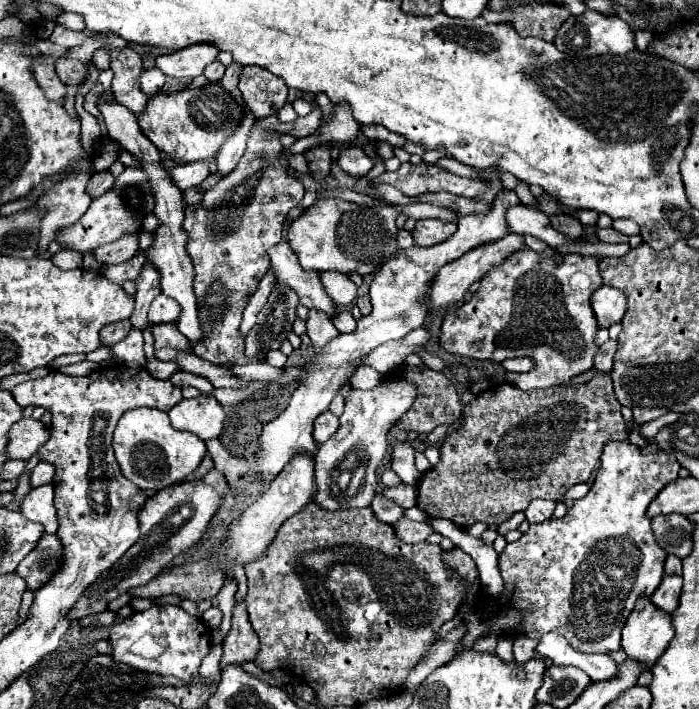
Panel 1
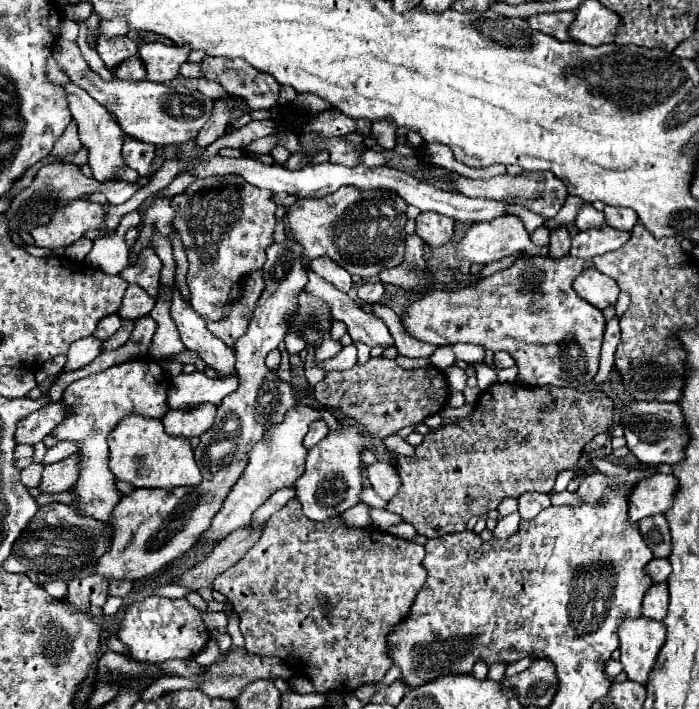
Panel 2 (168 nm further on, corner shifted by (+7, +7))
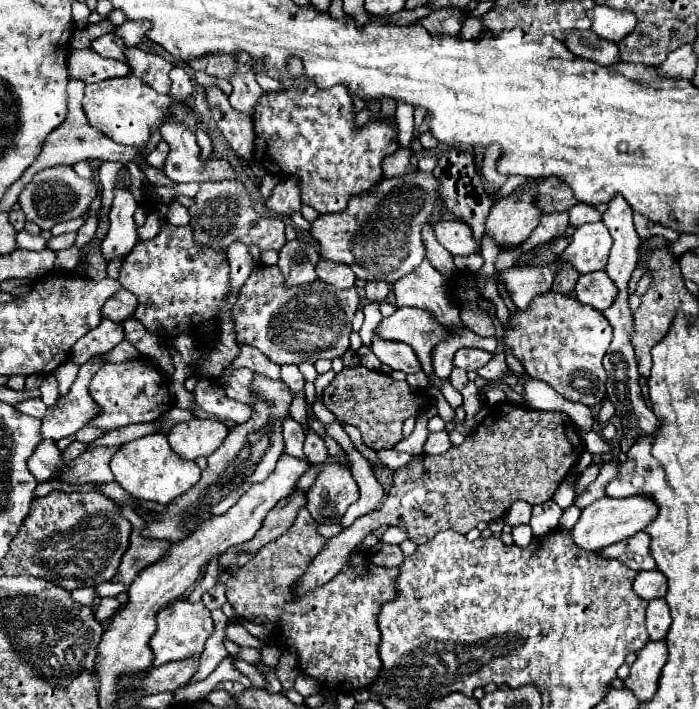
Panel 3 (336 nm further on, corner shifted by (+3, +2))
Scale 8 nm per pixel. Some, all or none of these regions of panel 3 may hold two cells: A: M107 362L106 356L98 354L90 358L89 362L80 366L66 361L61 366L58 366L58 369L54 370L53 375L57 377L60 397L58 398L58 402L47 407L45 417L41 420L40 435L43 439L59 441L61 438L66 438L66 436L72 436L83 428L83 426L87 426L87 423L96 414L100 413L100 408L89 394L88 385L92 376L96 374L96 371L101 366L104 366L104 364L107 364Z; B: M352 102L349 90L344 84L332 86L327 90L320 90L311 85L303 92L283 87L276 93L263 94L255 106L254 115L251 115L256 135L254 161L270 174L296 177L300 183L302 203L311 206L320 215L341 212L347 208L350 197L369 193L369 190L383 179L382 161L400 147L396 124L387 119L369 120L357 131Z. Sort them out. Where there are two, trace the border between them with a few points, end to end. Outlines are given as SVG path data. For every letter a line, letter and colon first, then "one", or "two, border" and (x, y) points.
A: two, border (79, 366), (78, 373), (69, 389), (60, 397)
B: one

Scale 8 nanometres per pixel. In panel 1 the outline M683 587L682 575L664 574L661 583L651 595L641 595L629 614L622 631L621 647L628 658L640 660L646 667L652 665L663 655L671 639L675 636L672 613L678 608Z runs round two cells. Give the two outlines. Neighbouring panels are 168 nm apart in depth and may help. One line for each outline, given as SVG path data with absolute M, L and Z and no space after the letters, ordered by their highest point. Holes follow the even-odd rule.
M664 574L661 579L661 583L657 586L653 594L650 595L651 602L672 614L678 608L680 594L683 587L682 575L668 575Z
M641 595L623 627L621 647L628 658L652 667L674 636L672 614L657 608L650 595Z

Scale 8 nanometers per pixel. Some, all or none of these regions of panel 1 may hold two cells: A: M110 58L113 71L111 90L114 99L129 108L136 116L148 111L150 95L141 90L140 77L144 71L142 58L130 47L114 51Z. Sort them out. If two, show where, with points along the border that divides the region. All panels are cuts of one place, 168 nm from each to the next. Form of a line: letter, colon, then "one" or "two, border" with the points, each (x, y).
A: one

